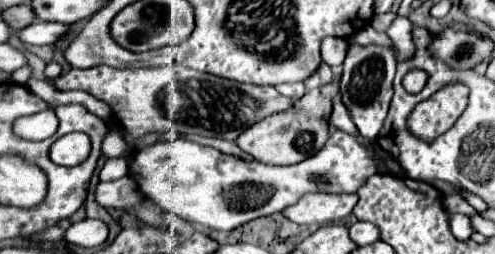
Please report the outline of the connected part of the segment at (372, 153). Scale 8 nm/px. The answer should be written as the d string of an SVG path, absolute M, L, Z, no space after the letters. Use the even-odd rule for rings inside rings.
M335 129L331 133L329 141L325 143L325 147L317 155L313 155L301 163L287 165L287 167L265 165L255 159L247 161L241 157L225 155L213 147L205 147L205 145L197 145L193 141L177 139L177 141L169 141L169 143L163 141L163 143L155 143L155 145L139 149L129 163L129 175L137 181L139 191L147 199L151 199L157 207L161 207L163 211L169 211L181 219L187 219L191 223L199 223L199 225L215 229L215 231L231 231L251 219L281 213L283 209L295 205L307 193L319 193L319 191L321 193L355 193L367 181L369 175L379 171L379 163L383 163L391 173L404 171L394 159L383 159L379 155L379 151L373 147L373 143L369 143L369 147L365 147L357 141L355 135Z

